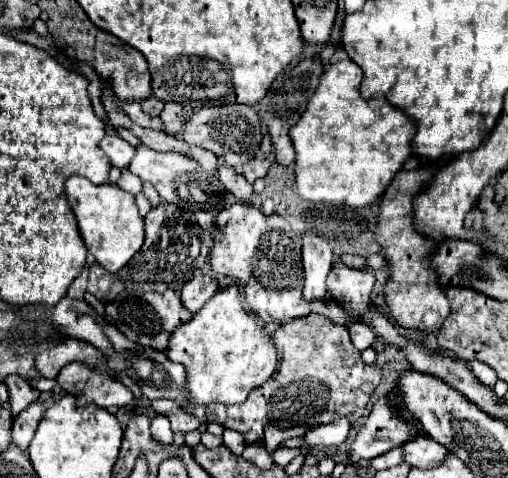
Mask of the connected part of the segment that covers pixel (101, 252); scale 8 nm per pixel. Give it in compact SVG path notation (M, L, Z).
M70 176L66 180L66 196L88 252L104 270L112 274L122 270L144 242L144 218L138 212L134 196L112 184L96 186L84 176Z

